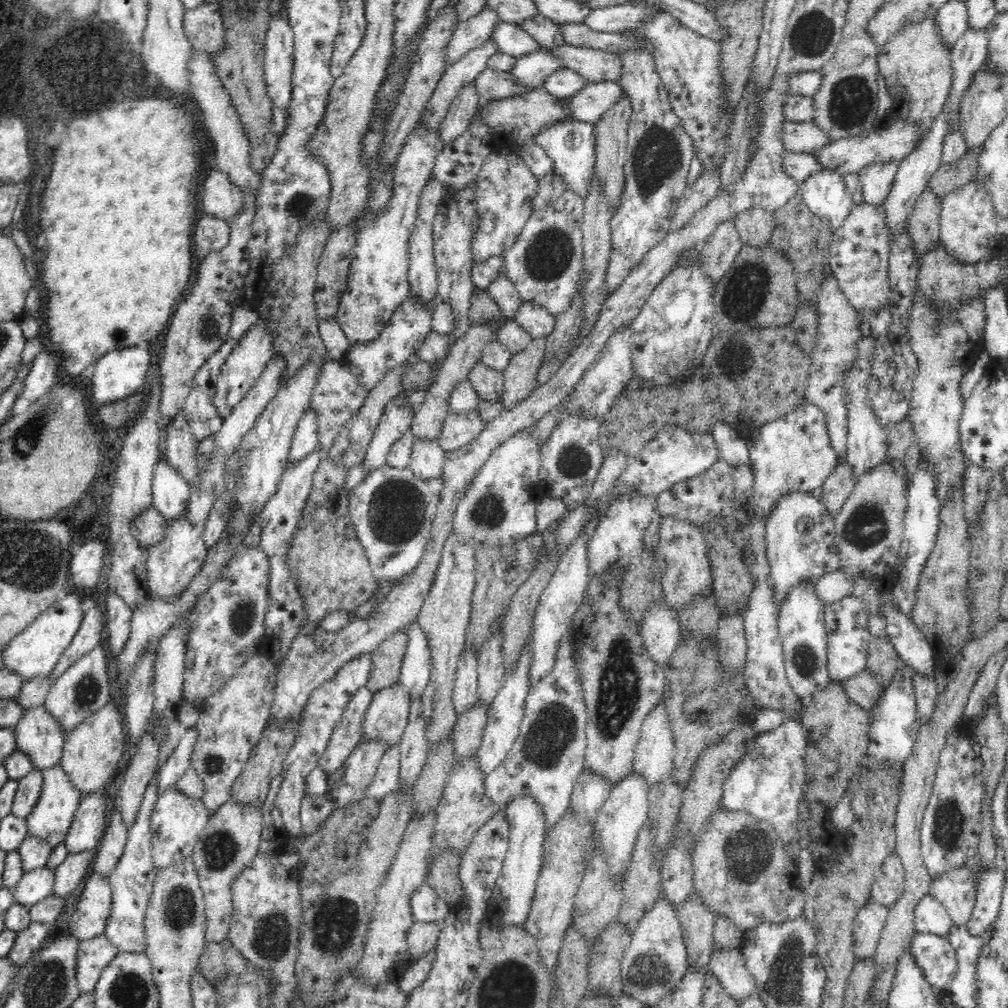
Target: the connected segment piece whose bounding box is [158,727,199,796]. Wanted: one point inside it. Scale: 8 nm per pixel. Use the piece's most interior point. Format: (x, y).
(176, 765)

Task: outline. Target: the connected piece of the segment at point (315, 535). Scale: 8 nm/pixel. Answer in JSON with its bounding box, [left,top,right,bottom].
[288,457,378,621]

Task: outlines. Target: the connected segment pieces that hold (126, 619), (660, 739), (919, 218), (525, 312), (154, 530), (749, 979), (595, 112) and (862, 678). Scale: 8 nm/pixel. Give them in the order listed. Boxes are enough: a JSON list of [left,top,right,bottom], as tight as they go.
[[104,593,132,658],[633,702,675,786],[907,187,941,260],[515,301,555,339],[130,504,168,549],[709,946,755,1000],[564,82,626,124],[840,669,883,711]]

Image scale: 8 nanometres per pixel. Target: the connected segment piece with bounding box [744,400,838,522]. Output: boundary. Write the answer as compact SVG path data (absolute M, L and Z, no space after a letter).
M802 401L797 409L785 414L785 417L753 428L744 439L754 473L754 512L760 513L766 522L783 494L792 491L812 492L814 488L822 487L838 464L838 453L826 429L826 415L810 401Z

